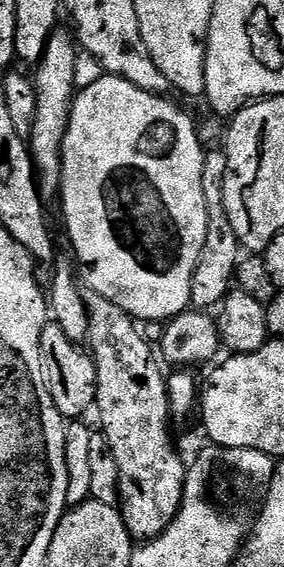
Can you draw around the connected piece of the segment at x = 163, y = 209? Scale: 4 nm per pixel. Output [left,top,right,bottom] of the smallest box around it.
[59,75,209,322]

